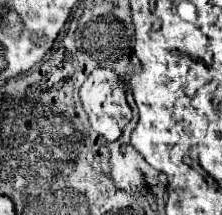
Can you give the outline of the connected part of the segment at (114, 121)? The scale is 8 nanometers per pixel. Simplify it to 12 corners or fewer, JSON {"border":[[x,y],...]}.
{"border":[[89,74],[79,98],[91,128],[119,140],[131,120],[123,80]]}

